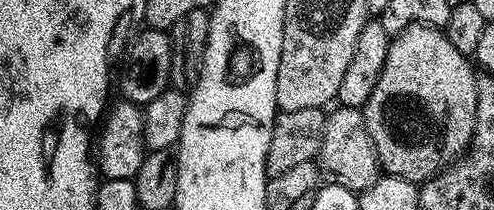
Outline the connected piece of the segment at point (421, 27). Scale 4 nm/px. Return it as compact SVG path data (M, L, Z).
M414 24L392 36L381 78L377 78L373 94L369 94L361 109L365 130L369 130L369 138L373 138L373 146L379 155L380 169L388 176L405 178L422 186L454 164L471 146L477 122L478 85L472 61L449 42L446 31L430 28L427 24Z

